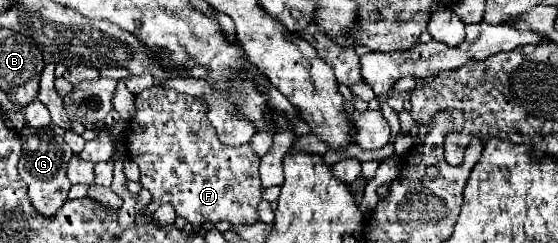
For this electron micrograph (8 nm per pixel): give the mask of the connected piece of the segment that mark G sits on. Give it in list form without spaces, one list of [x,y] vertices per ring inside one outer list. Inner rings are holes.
[[[42,129],[36,135],[22,139],[22,157],[20,157],[20,163],[18,163],[20,177],[28,183],[28,197],[32,201],[34,209],[42,217],[54,217],[66,201],[66,195],[68,195],[68,189],[70,189],[72,183],[68,181],[64,169],[68,167],[72,155],[74,153],[64,143],[64,139],[56,133],[52,133],[50,129]]]

